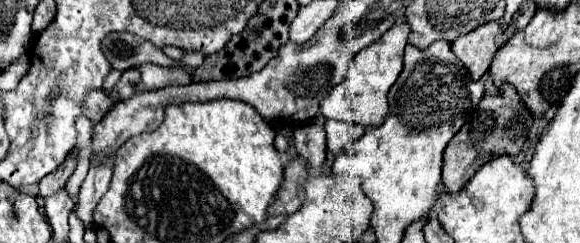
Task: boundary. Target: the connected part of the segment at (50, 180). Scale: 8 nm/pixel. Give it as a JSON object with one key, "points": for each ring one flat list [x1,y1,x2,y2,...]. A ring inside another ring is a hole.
{"points":[[73,148,73,150,67,154,65,162,63,162,55,172,47,174,47,176,39,182,39,188,41,188,41,196,43,196,43,198,47,198,47,196,59,192,59,190,67,184,69,176,73,174,73,170,75,170,75,166,77,166,77,156,79,156,79,150]]}

